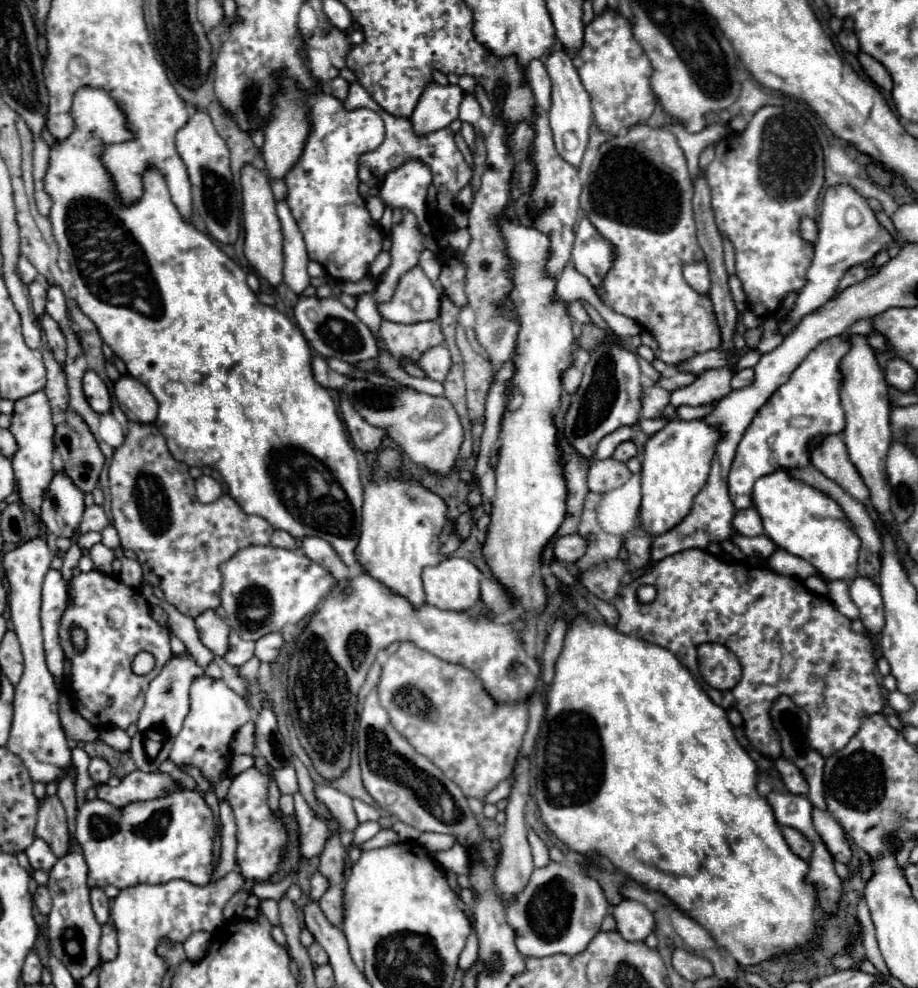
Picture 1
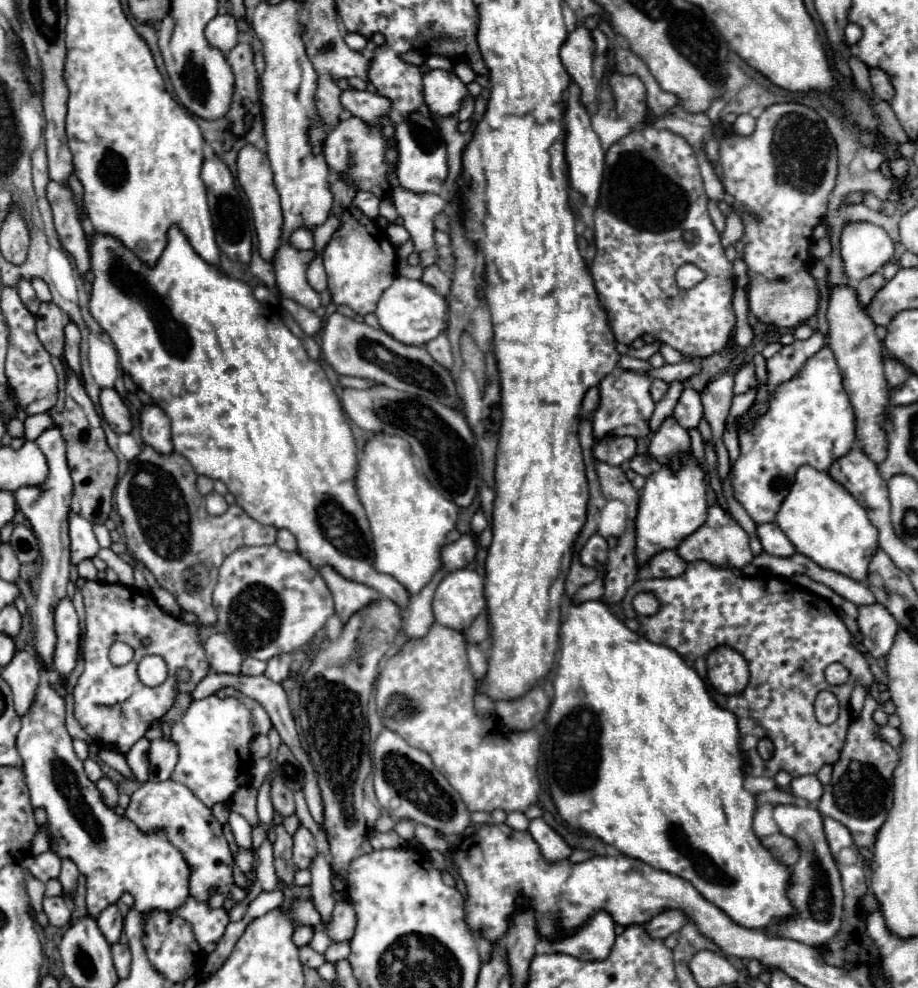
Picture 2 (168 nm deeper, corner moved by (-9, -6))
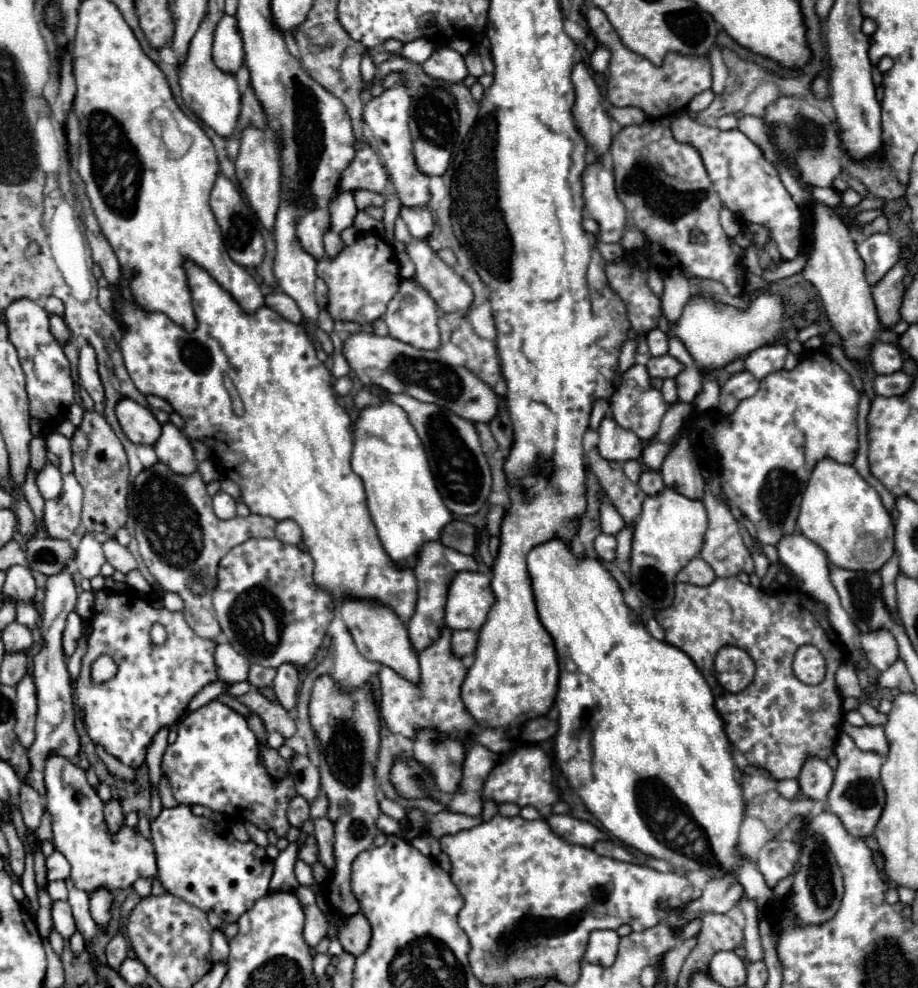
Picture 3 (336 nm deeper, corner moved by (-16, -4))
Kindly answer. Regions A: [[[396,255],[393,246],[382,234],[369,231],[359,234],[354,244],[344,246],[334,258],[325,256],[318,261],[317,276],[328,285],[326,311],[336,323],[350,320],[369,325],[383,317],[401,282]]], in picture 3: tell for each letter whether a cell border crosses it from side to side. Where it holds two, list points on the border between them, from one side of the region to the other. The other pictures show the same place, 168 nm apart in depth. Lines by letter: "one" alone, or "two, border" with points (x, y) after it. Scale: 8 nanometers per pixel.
A: one

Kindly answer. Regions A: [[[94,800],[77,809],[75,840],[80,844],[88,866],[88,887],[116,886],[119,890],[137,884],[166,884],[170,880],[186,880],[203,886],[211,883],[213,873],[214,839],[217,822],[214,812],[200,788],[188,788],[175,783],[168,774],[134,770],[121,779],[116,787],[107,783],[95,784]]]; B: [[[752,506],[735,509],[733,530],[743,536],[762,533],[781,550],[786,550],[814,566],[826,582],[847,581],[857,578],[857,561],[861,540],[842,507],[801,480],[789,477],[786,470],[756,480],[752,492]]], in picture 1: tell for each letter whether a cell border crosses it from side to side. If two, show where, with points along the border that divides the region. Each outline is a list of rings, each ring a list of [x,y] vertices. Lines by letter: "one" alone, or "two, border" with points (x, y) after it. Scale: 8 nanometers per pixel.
A: two, border (175, 783), (167, 792), (158, 797), (131, 801), (118, 808), (104, 799), (97, 798)
B: two, border (753, 505), (759, 515), (763, 533)

